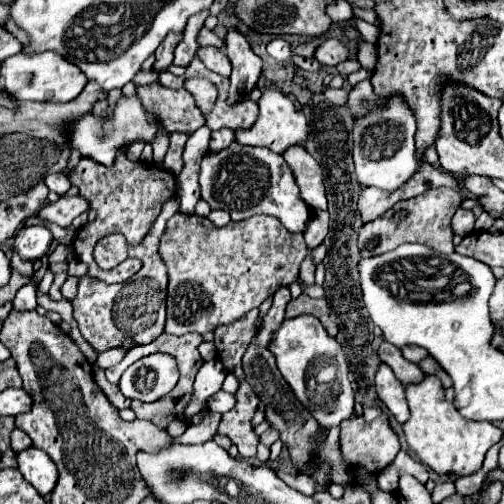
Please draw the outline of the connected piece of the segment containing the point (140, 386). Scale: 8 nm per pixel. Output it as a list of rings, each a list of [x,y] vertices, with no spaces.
[[[151,354],[131,364],[121,380],[119,390],[123,396],[141,402],[155,402],[169,394],[179,380],[177,362],[169,354]]]

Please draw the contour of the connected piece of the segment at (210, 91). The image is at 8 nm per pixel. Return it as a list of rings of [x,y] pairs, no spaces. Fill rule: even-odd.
[[[189,78],[189,80],[185,80],[185,88],[193,94],[199,110],[205,116],[217,100],[217,88],[211,86],[209,80],[205,80],[205,78],[193,78],[193,80]]]

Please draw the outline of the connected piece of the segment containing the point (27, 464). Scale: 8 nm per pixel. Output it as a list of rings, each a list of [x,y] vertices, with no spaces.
[[[27,448],[17,454],[17,462],[23,478],[29,484],[33,484],[41,496],[47,496],[53,492],[57,484],[57,468],[45,452],[37,448]]]

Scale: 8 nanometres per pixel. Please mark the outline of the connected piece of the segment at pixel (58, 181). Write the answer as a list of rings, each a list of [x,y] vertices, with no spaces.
[[[49,174],[49,176],[45,178],[45,184],[47,184],[47,188],[49,188],[51,192],[57,192],[59,196],[67,194],[67,190],[71,188],[69,178],[63,176],[63,174]]]

